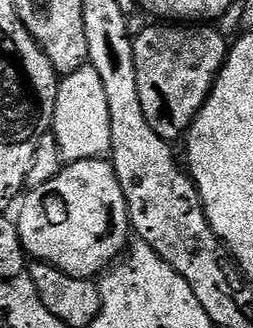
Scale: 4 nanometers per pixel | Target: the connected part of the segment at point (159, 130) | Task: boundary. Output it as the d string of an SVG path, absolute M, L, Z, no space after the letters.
M153 23L150 29L133 37L133 54L135 55L135 75L139 79L139 103L143 103L143 115L147 115L147 123L164 141L170 143L184 138L189 132L197 112L205 106L209 92L217 82L217 75L225 66L227 41L219 30L205 23Z

